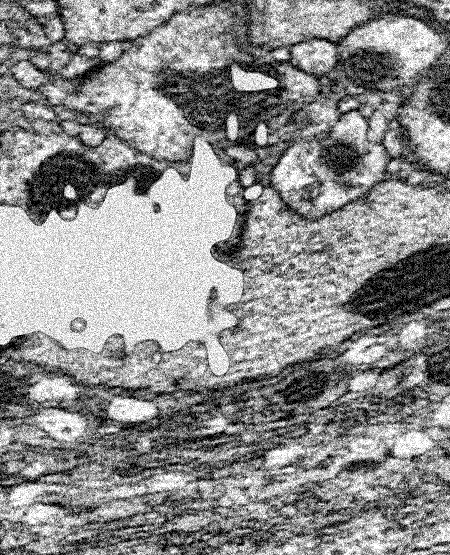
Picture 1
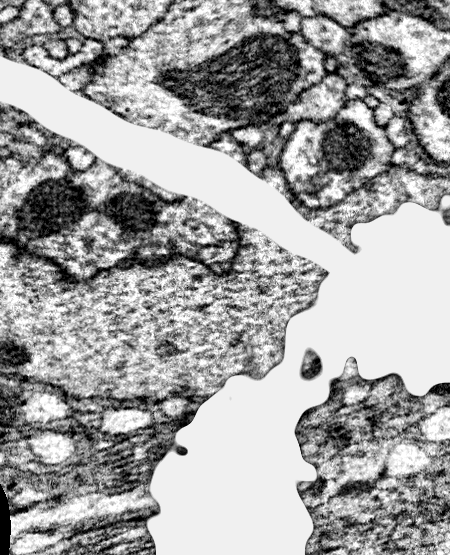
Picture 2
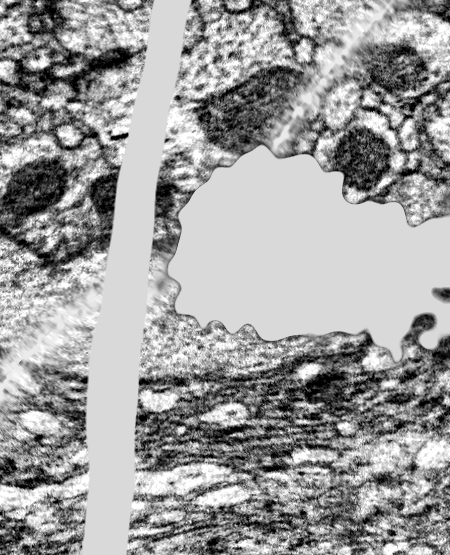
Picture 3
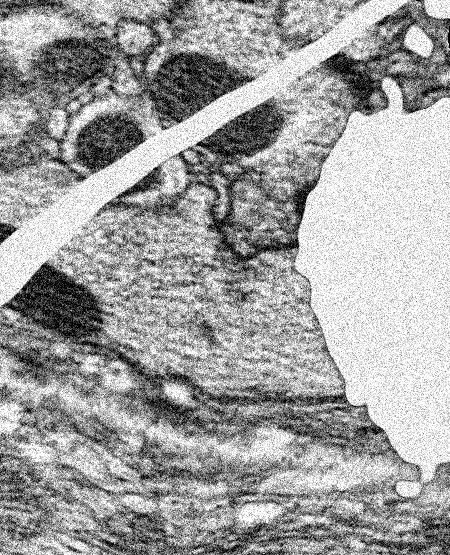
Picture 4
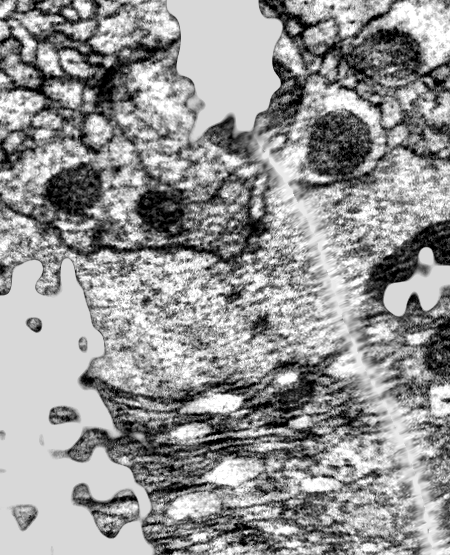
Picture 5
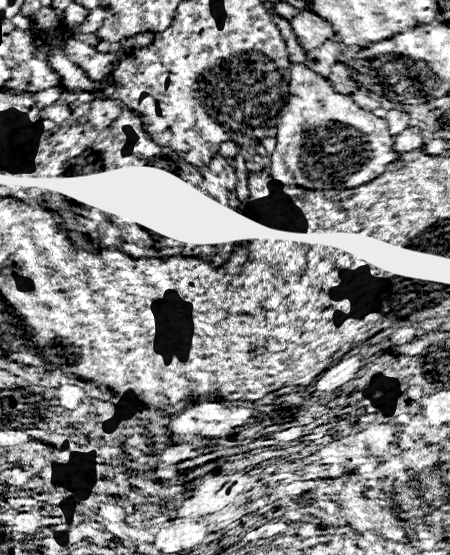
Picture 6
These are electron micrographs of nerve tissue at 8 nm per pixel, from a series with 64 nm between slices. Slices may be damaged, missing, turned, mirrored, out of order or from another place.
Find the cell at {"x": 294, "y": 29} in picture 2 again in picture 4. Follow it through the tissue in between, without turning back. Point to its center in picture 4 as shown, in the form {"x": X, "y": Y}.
{"x": 161, "y": 28}

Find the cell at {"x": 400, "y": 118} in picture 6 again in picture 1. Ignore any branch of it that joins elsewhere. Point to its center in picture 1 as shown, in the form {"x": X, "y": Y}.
{"x": 394, "y": 150}

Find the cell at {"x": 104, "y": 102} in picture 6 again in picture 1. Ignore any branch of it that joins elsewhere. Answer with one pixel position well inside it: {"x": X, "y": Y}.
{"x": 92, "y": 137}

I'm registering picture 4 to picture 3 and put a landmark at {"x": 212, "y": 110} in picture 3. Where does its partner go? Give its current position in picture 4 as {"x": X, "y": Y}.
{"x": 277, "y": 112}

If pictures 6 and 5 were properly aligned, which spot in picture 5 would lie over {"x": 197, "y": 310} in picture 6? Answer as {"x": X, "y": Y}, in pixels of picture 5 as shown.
{"x": 197, "y": 305}

